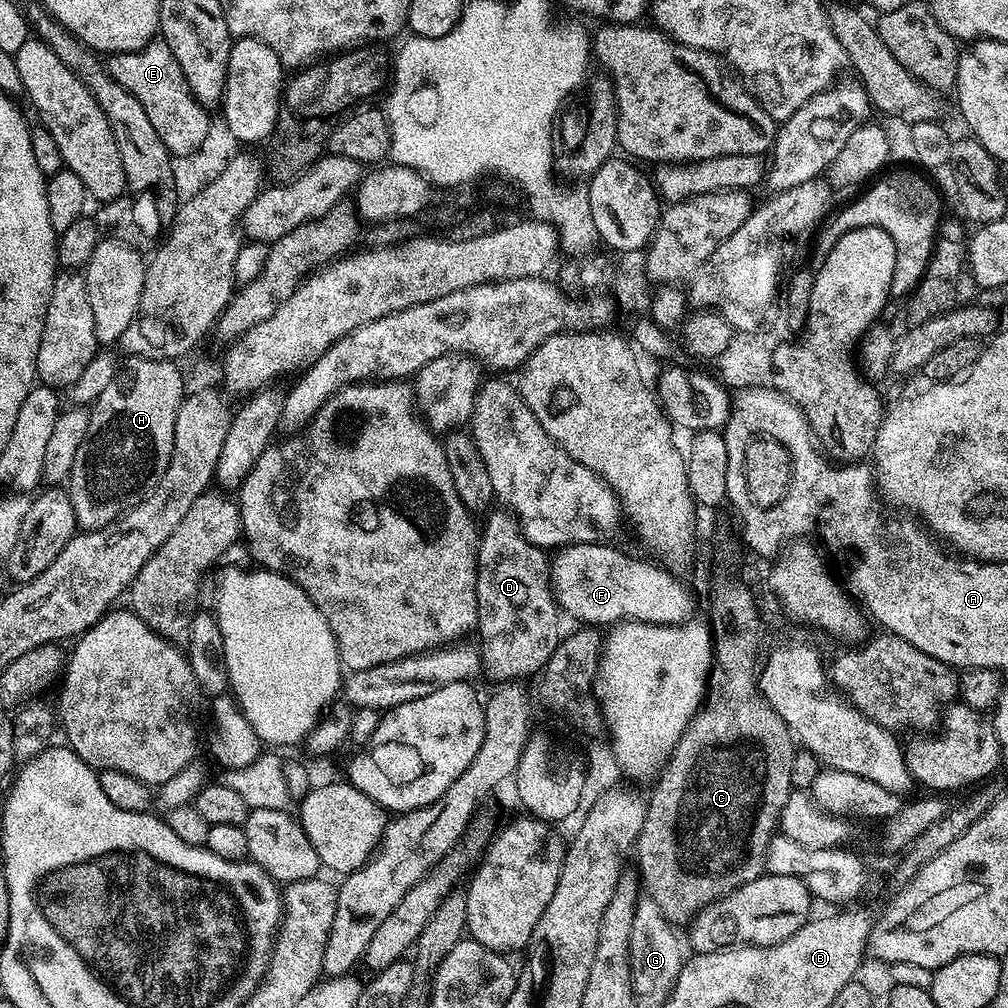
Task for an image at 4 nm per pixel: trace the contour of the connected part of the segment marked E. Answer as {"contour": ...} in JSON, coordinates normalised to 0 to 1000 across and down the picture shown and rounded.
{"contour":[[[161,39],[150,40],[132,52],[117,52],[108,55],[105,60],[107,72],[137,101],[141,101],[141,109],[149,116],[153,129],[161,137],[172,156],[185,155],[196,151],[204,140],[208,122],[207,108],[197,103],[181,73],[181,65],[177,65],[177,58],[169,50],[169,46]]]}

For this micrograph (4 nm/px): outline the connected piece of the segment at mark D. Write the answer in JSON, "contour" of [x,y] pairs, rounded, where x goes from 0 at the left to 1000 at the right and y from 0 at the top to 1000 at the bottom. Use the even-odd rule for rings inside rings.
{"contour":[[[495,506],[496,508],[485,507],[481,514],[480,520],[478,516],[478,527],[474,532],[472,541],[472,592],[474,593],[474,609],[472,610],[471,626],[476,627],[476,635],[474,634],[474,642],[478,648],[478,663],[484,671],[491,677],[512,677],[516,671],[524,671],[527,667],[535,668],[543,659],[544,654],[550,649],[550,645],[554,642],[558,634],[558,626],[556,627],[556,611],[557,604],[554,602],[548,580],[546,578],[546,552],[541,545],[535,544],[532,540],[526,539],[524,535],[517,529],[515,519],[510,515],[507,508],[503,506]]]}

